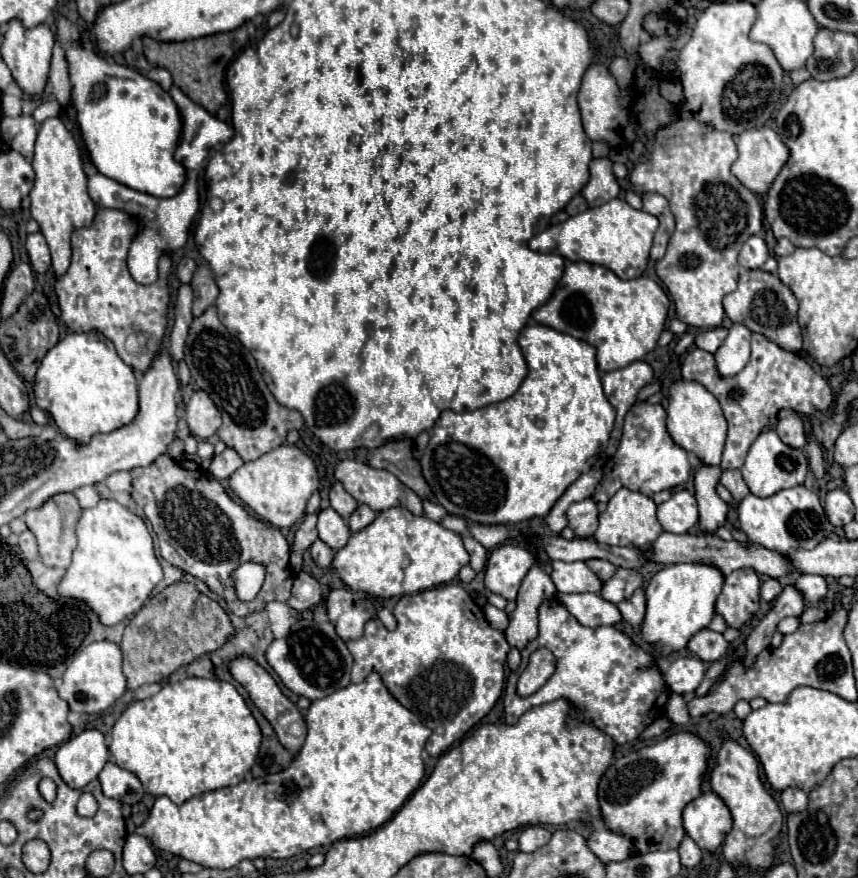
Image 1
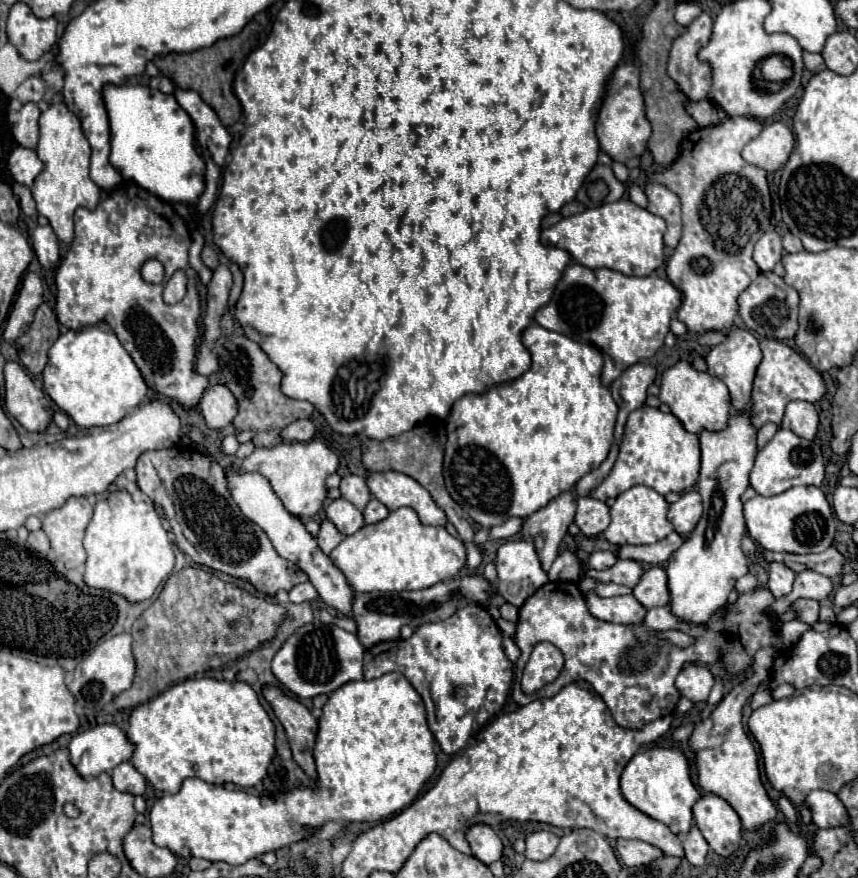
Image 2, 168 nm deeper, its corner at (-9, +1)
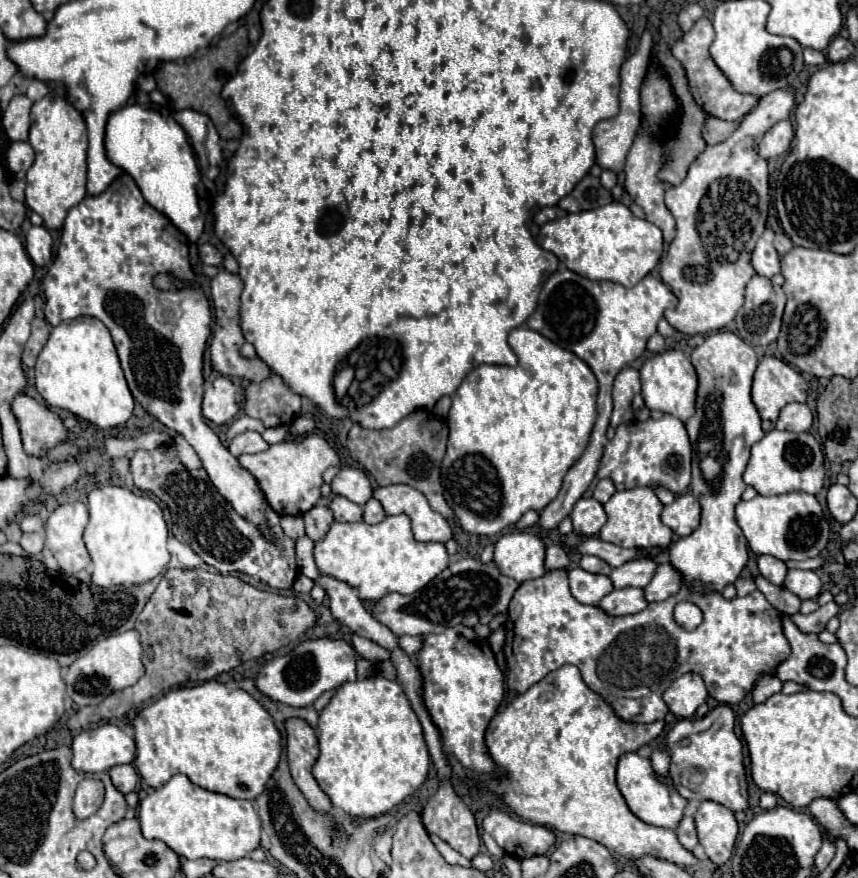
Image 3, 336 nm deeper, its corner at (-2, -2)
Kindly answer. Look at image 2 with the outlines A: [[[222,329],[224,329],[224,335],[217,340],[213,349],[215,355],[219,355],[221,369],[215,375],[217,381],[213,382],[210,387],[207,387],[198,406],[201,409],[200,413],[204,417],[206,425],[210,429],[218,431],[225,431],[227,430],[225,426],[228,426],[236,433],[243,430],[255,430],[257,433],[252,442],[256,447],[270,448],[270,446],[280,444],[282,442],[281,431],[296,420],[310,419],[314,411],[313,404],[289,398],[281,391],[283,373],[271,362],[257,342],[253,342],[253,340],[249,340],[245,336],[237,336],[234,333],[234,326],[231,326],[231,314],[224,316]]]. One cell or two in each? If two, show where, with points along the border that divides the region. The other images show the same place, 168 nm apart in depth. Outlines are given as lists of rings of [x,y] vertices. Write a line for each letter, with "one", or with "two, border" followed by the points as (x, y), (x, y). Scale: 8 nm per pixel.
A: two, border (216, 381), (222, 382), (236, 398), (237, 410), (231, 426)

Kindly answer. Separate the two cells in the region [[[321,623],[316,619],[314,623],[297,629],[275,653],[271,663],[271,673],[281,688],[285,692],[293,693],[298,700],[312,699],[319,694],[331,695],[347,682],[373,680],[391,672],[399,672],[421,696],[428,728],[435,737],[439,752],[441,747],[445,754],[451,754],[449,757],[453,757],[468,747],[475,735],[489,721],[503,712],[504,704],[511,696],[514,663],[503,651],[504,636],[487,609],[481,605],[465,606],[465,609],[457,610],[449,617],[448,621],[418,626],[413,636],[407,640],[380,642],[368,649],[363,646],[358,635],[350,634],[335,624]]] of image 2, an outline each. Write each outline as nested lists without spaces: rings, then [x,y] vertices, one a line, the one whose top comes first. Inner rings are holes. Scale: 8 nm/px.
[[[465,606],[465,609],[457,610],[449,617],[448,621],[418,626],[407,640],[380,642],[366,649],[362,666],[364,680],[380,678],[391,672],[403,674],[421,696],[428,728],[435,737],[439,752],[441,747],[445,754],[451,754],[449,757],[457,756],[489,721],[503,712],[504,704],[511,696],[514,663],[505,656],[503,639],[504,636],[485,607]]]
[[[314,623],[301,626],[275,653],[271,673],[285,692],[293,693],[298,700],[312,699],[319,694],[331,695],[347,682],[364,679],[363,660],[366,647],[358,635],[350,634],[335,624]]]

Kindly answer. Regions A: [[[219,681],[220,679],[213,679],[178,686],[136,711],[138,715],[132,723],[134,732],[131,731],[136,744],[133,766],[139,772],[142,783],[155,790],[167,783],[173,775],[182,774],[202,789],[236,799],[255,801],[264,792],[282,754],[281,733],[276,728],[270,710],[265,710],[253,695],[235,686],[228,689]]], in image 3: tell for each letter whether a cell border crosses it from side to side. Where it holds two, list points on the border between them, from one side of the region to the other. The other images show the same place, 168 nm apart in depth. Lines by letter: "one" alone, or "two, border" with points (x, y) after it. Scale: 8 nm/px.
A: one

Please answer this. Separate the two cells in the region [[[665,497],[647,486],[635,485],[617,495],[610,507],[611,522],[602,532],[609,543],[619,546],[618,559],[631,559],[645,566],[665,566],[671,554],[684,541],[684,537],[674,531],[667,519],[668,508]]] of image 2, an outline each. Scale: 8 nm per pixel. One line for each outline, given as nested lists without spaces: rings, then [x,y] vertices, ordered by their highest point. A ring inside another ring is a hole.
[[[635,485],[617,495],[613,506],[610,507],[611,522],[602,532],[609,543],[617,546],[623,544],[649,545],[663,540],[674,532],[674,526],[667,519],[668,508],[665,497],[647,486]]]
[[[672,532],[663,540],[649,545],[620,545],[617,552],[618,559],[631,559],[645,566],[665,566],[671,554],[677,550],[684,541],[684,537]]]

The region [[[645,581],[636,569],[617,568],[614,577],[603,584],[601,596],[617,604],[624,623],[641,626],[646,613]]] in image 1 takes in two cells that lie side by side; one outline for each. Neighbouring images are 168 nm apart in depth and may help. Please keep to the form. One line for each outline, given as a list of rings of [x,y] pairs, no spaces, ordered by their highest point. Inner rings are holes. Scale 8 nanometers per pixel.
[[[617,568],[614,577],[603,584],[601,596],[609,603],[620,604],[645,586],[643,575],[636,569]]]
[[[645,588],[637,590],[632,598],[617,604],[624,623],[636,627],[641,626],[646,613]]]

